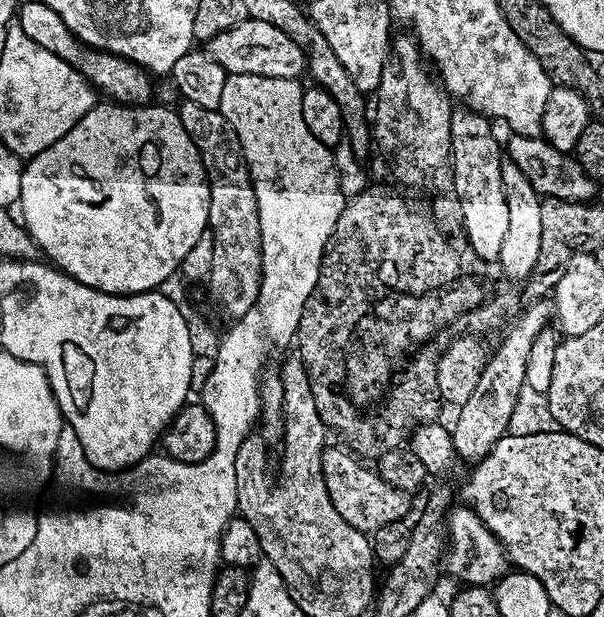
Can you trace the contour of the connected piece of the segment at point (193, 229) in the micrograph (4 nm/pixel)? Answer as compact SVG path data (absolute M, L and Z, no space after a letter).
M102 100L83 115L62 139L56 140L23 165L17 205L22 206L22 214L20 213L22 225L38 245L39 251L43 255L47 254L45 257L59 270L70 274L85 286L102 290L105 294L145 294L148 290L158 290L166 278L176 274L192 244L207 230L210 185L207 170L202 164L196 146L186 134L179 117L173 111L171 113L168 107L156 104L125 106L117 105L110 100Z

